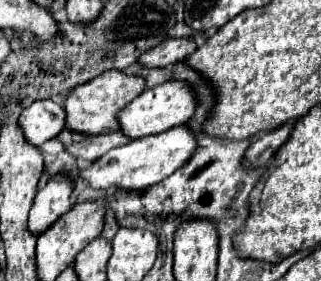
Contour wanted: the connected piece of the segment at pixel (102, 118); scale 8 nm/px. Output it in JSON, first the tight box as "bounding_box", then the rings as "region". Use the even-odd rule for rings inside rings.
{"bounding_box":[64,71,146,135],"region":[[[106,71],[100,77],[76,85],[64,99],[66,111],[66,129],[82,135],[102,135],[110,131],[118,131],[118,111],[136,99],[144,91],[146,83],[138,75],[126,75],[122,71]]]}

